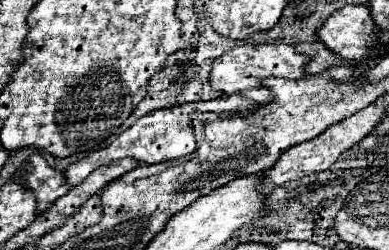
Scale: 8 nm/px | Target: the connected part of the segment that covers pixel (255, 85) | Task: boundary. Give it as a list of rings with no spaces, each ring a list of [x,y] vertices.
[[[262,44],[262,46],[236,46],[230,52],[226,52],[224,56],[216,58],[212,64],[212,72],[210,72],[210,86],[214,86],[214,90],[220,90],[224,94],[240,94],[246,98],[252,98],[260,104],[272,102],[274,94],[264,88],[262,80],[270,78],[270,76],[280,76],[280,78],[304,78],[306,72],[306,64],[310,62],[310,56],[300,54],[296,50],[296,46],[272,46],[272,44]]]

